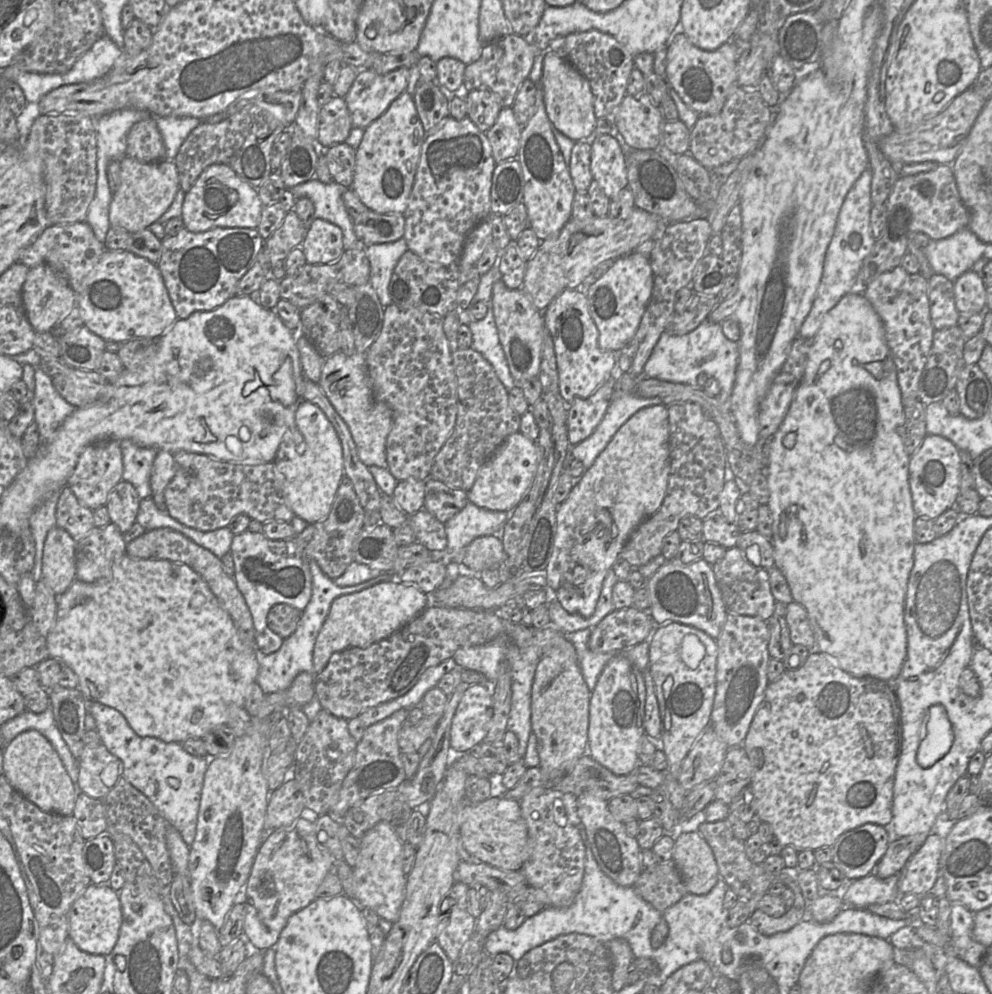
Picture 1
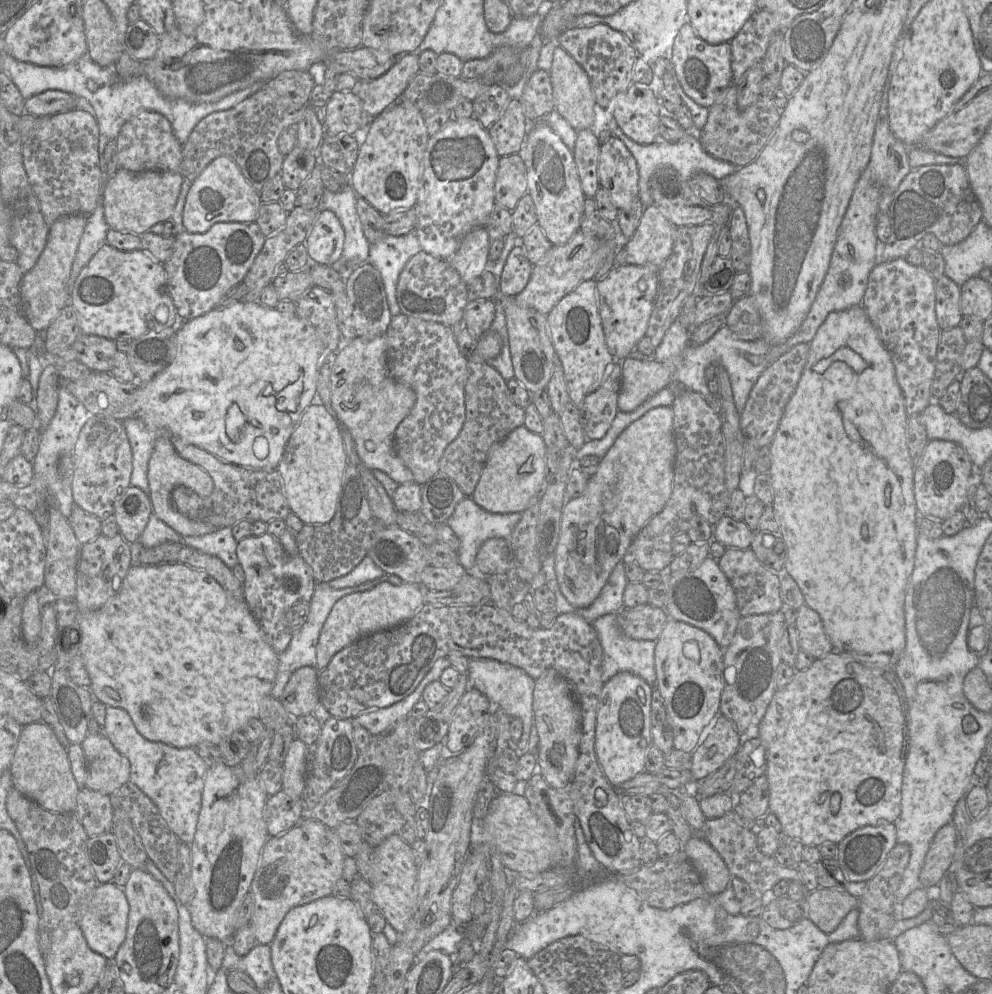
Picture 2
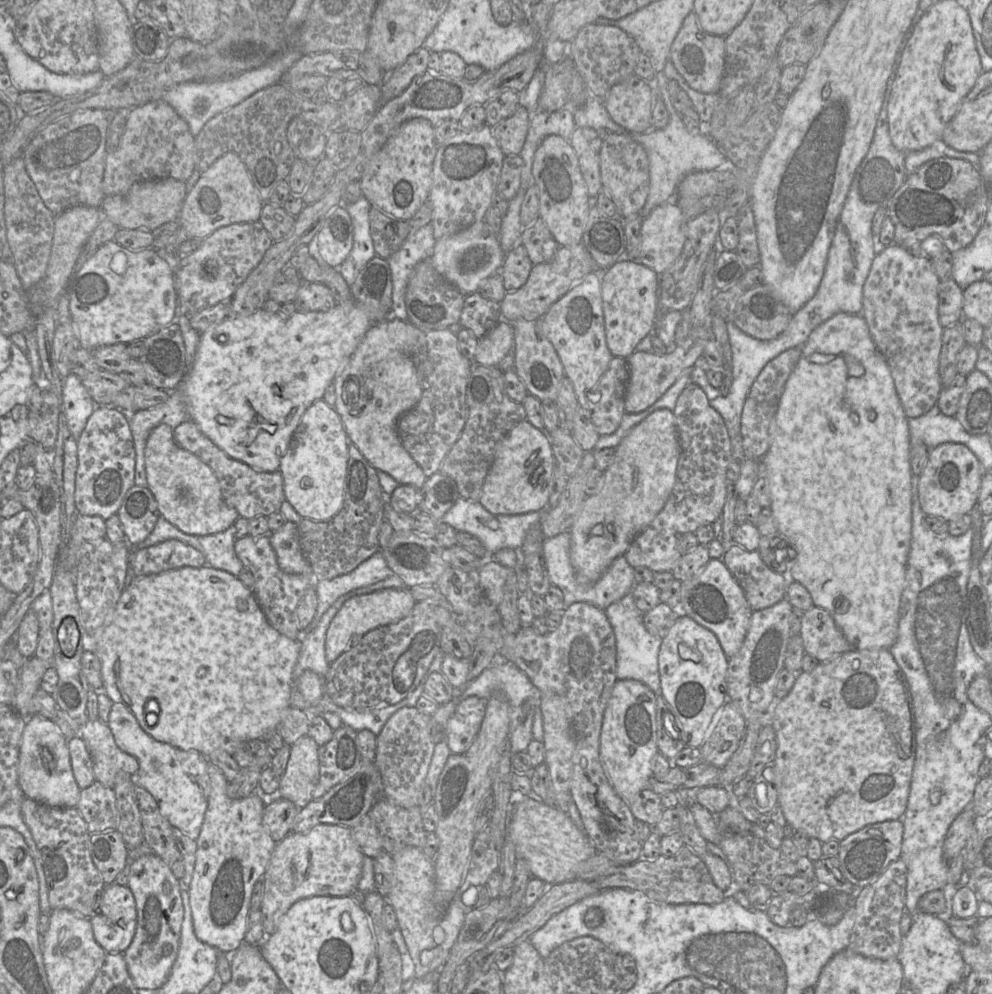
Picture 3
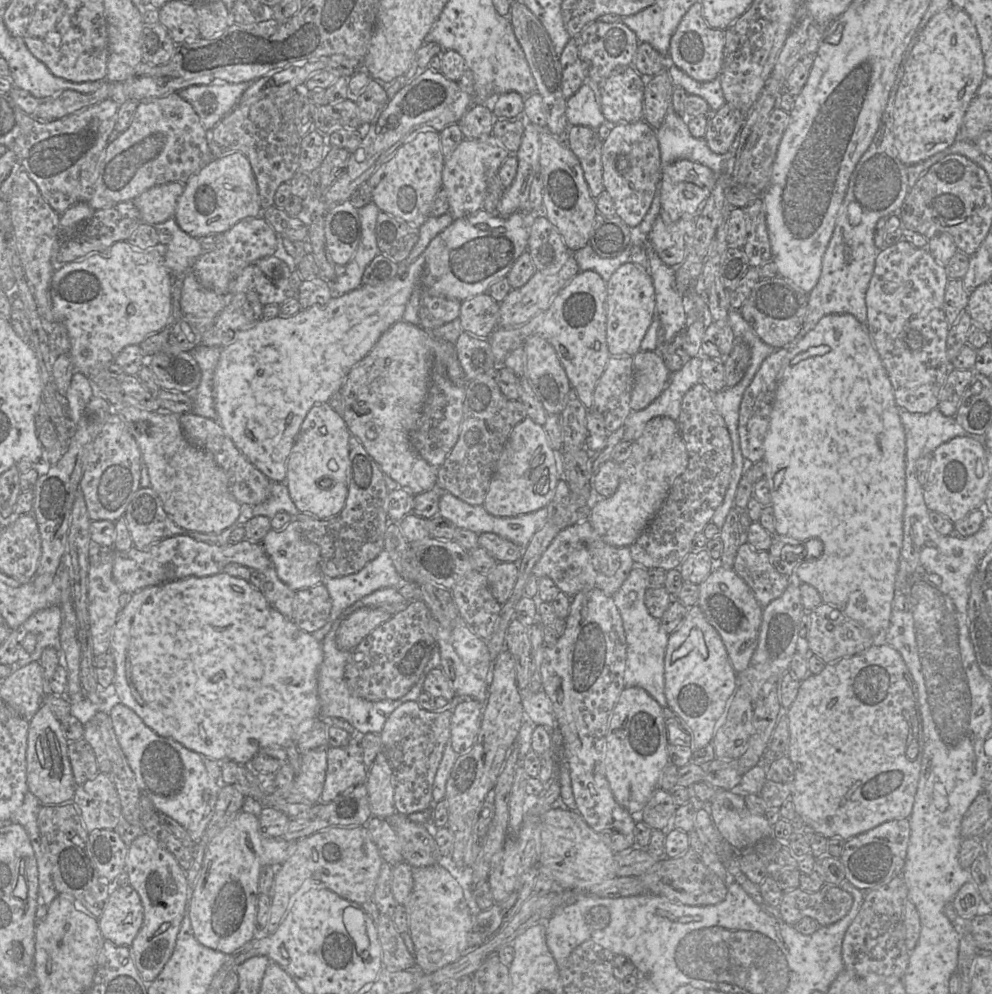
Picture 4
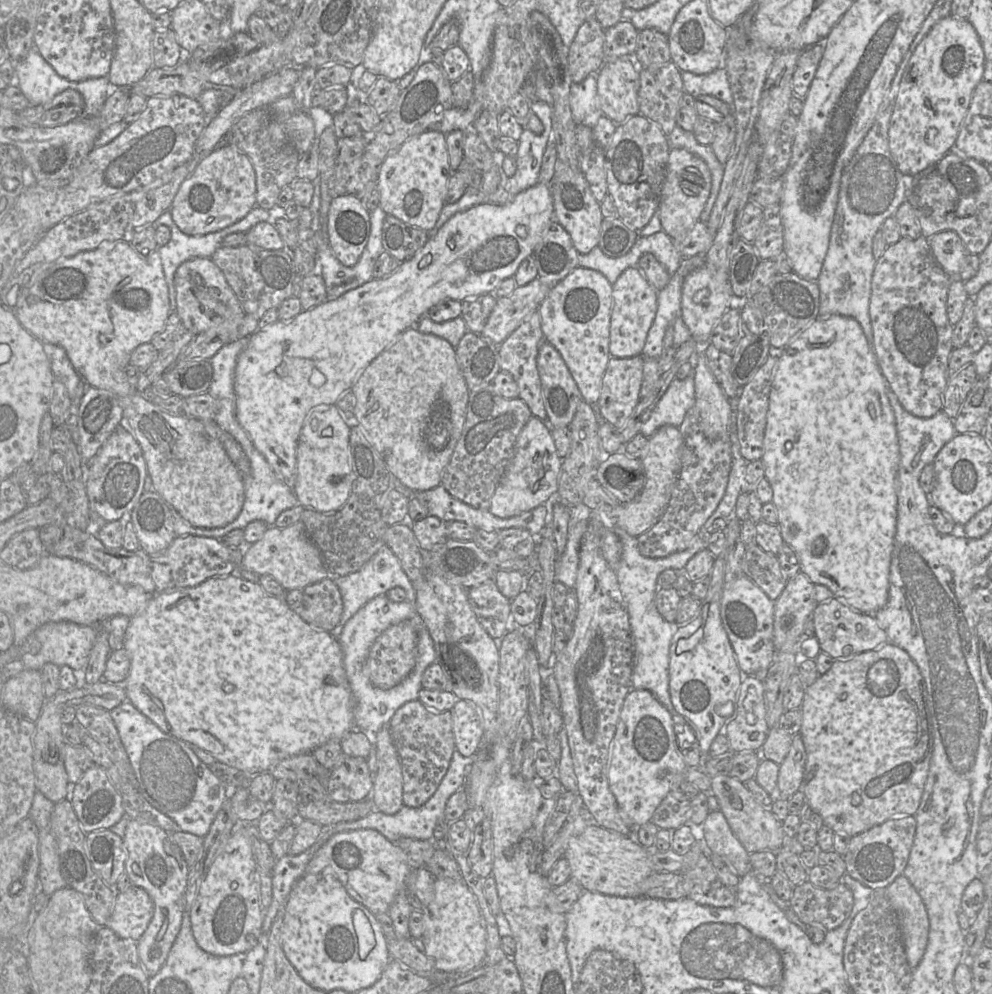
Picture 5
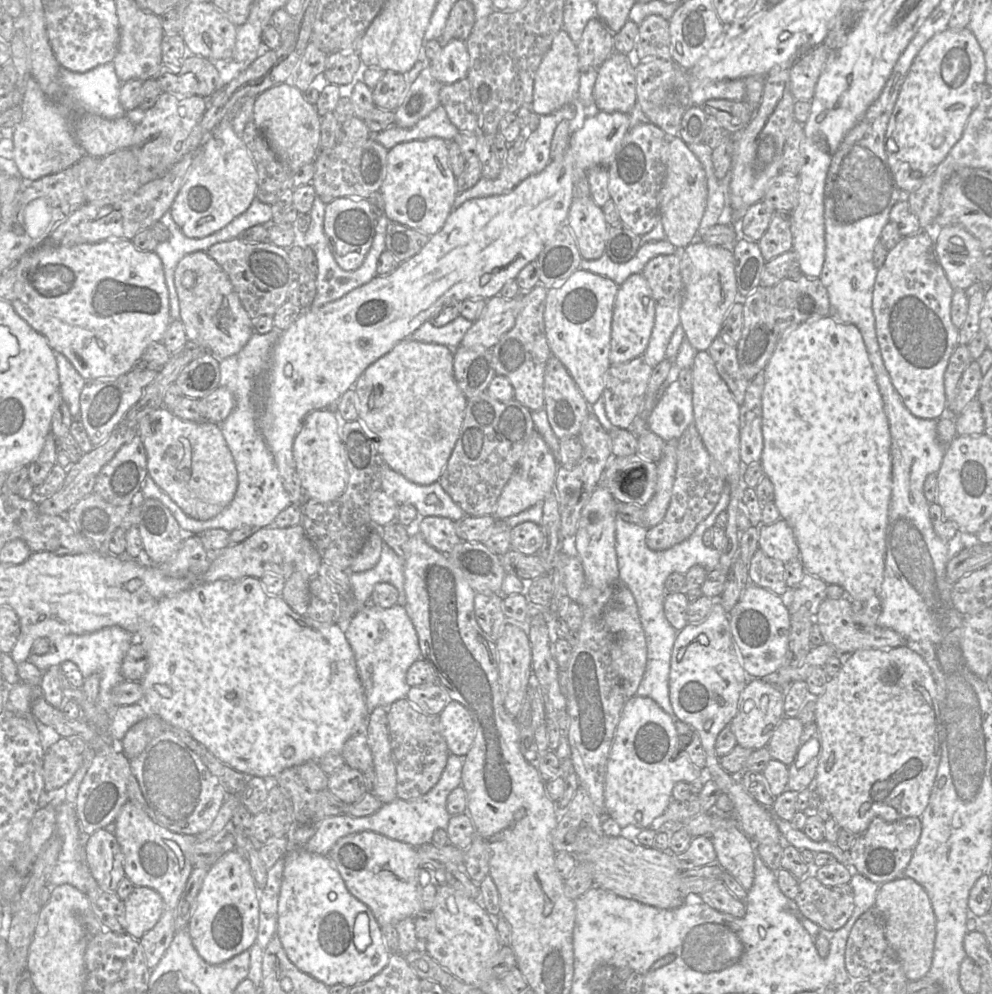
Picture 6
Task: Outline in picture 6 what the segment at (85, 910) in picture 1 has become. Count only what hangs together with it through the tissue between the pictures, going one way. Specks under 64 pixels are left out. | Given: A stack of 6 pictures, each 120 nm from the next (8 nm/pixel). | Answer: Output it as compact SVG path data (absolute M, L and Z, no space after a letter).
M135 886L124 900L123 928L136 940L151 930L163 912L163 900L154 889Z

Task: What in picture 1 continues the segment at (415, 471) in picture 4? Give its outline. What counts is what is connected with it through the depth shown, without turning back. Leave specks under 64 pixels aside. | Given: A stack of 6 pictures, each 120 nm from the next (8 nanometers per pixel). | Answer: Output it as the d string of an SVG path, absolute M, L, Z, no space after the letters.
M342 351L326 357L318 382L325 395L347 424L360 460L367 466L388 468L386 439L392 427L391 409L376 401L370 385L365 353L345 355Z

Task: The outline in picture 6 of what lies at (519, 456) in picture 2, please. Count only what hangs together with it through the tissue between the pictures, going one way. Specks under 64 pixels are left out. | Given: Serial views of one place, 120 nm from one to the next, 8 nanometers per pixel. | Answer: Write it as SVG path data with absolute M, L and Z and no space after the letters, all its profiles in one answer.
M534 429L516 470L502 489L493 516L497 520L504 520L532 507L537 502L543 502L547 494L554 490L559 466L547 443Z

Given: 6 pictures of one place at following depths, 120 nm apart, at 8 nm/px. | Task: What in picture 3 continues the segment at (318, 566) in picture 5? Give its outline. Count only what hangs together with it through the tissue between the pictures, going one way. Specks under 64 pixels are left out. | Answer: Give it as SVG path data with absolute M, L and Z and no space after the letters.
M286 521L274 532L269 532L270 543L276 553L277 563L288 574L312 575L313 570L305 559L298 539L298 525Z

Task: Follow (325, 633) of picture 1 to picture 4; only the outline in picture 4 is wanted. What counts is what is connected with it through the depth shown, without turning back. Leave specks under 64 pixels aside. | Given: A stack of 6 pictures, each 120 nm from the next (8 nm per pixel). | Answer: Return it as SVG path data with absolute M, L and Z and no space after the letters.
M364 607L344 619L337 631L336 645L343 651L354 650L375 628L392 617L383 608Z

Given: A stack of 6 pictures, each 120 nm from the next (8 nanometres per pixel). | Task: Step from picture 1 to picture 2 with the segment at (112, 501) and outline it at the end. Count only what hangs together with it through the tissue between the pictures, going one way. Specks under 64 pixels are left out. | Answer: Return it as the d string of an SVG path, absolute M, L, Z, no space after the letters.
M129 485L115 500L113 514L120 535L128 542L138 541L152 514L148 494Z

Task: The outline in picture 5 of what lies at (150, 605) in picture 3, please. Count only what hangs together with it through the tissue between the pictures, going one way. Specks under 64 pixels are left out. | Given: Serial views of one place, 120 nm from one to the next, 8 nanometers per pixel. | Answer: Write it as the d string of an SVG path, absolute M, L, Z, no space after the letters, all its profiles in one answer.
M236 573L214 576L193 587L151 595L146 606L130 619L123 641L130 659L130 671L122 684L127 700L163 732L210 753L217 761L246 775L268 770L280 760L311 752L331 739L341 740L354 727L353 696L347 680L343 653L338 640L329 631L307 624L281 597L266 593L258 582L243 579Z

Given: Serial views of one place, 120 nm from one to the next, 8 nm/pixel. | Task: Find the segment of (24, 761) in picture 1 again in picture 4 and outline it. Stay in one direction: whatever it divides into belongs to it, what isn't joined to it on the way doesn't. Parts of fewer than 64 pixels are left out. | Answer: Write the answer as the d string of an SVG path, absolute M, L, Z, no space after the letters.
M41 704L34 717L29 721L26 750L26 783L41 804L52 805L72 802L77 784L68 756L68 743L60 721L49 706Z

